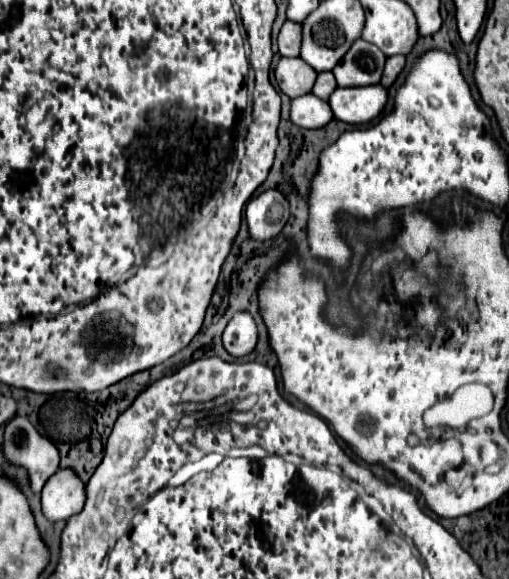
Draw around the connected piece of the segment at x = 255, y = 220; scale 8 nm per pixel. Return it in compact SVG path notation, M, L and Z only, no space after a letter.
M265 190L247 204L247 226L251 238L275 238L289 220L289 202L279 190Z

